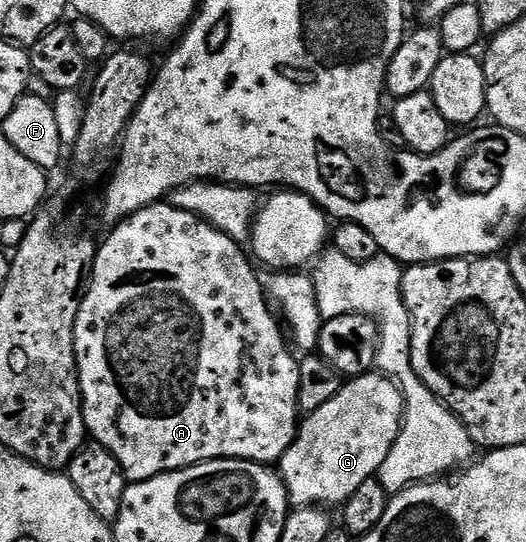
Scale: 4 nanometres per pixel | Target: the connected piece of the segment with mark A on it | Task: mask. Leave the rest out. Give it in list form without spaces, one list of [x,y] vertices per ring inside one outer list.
[[[164,200],[134,212],[123,222],[115,223],[111,230],[112,235],[99,243],[96,263],[92,265],[76,317],[76,370],[80,374],[80,400],[84,403],[84,425],[87,433],[96,437],[93,438],[95,445],[104,446],[112,453],[129,483],[145,482],[159,474],[185,470],[219,458],[279,463],[280,457],[296,439],[298,419],[301,417],[298,404],[300,364],[289,339],[276,327],[276,318],[268,307],[269,295],[259,283],[257,267],[247,253],[244,255],[240,251],[243,250],[241,243],[218,232],[218,228],[202,221],[196,214],[180,210]]]

